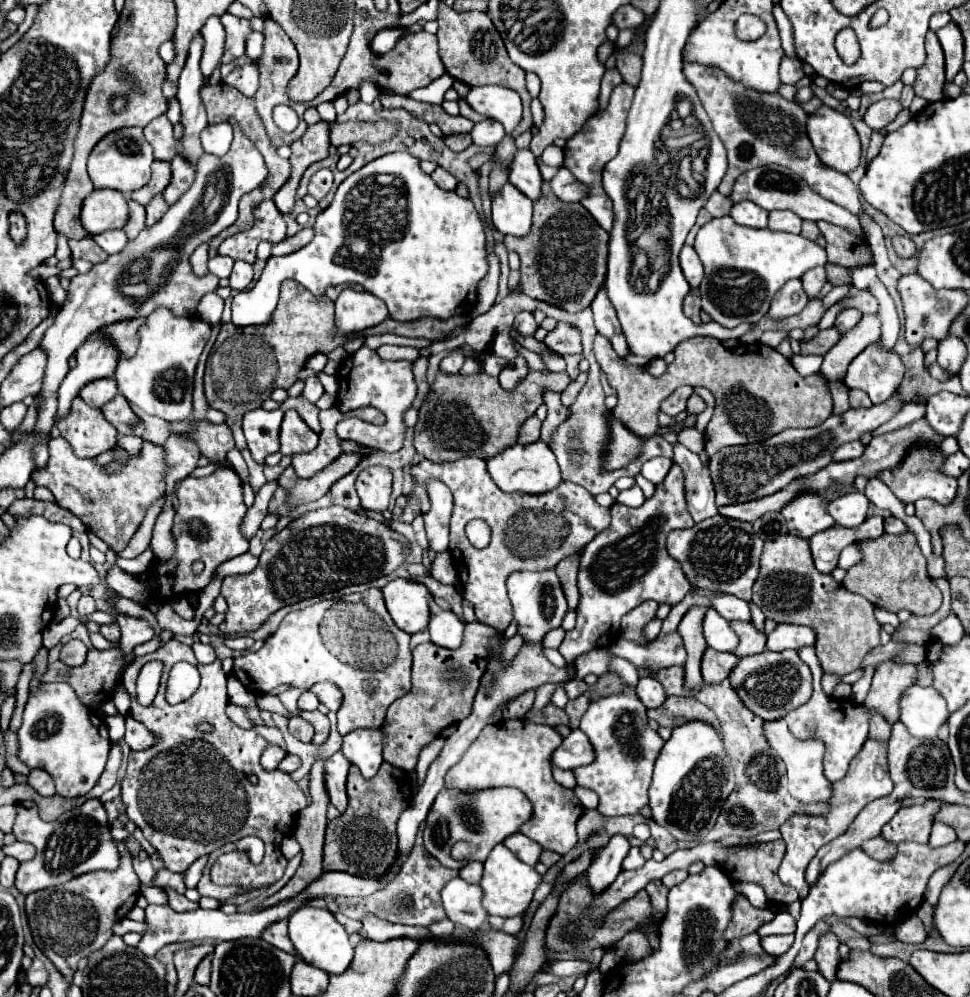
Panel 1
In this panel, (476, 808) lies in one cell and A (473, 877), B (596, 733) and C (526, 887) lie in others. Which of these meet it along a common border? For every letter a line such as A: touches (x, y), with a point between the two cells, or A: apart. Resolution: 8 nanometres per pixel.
A: touches (470, 860)
B: apart
C: touches (491, 850)

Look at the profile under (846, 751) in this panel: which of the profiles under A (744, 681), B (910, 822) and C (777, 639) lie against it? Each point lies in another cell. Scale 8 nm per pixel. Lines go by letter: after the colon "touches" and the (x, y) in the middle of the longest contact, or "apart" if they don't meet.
A: touches (812, 686)
B: apart
C: touches (806, 646)

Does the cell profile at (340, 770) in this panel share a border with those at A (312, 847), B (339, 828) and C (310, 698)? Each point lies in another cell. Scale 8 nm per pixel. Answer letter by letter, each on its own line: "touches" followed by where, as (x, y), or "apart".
A: touches (324, 782)
B: touches (346, 790)
C: apart

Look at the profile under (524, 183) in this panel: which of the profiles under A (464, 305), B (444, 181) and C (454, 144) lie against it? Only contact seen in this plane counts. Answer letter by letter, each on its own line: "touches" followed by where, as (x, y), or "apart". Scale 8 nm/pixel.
A: apart
B: apart
C: apart

